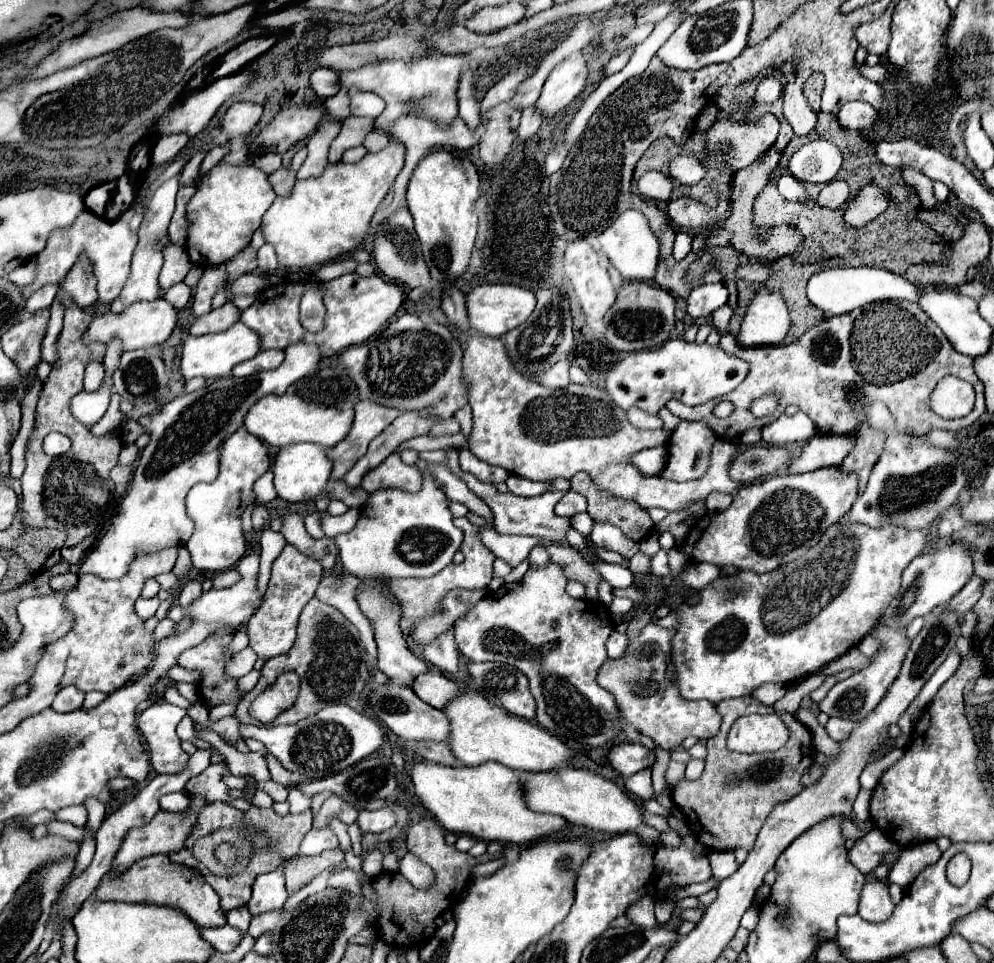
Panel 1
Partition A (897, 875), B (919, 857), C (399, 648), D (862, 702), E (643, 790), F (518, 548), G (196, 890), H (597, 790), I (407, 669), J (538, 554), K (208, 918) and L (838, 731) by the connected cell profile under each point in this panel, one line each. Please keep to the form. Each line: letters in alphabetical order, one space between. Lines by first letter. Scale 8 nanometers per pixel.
A B
C I
D
E
F
G K
H
J
L

